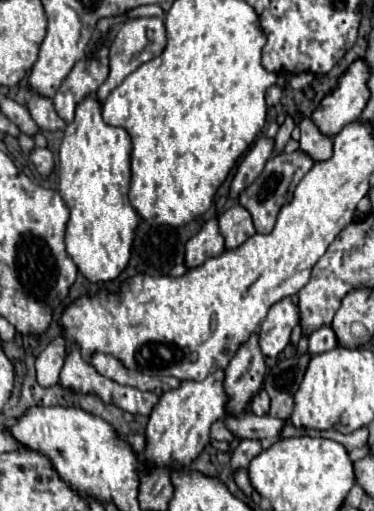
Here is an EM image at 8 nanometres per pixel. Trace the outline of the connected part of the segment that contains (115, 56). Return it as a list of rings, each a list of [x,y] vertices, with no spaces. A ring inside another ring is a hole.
[[[132,18],[126,24],[122,24],[122,28],[116,32],[116,36],[114,36],[114,40],[110,44],[110,76],[96,92],[98,102],[104,102],[108,98],[108,94],[128,74],[132,74],[138,66],[142,66],[144,62],[160,56],[164,46],[166,46],[166,28],[164,28],[164,20],[162,18]]]

